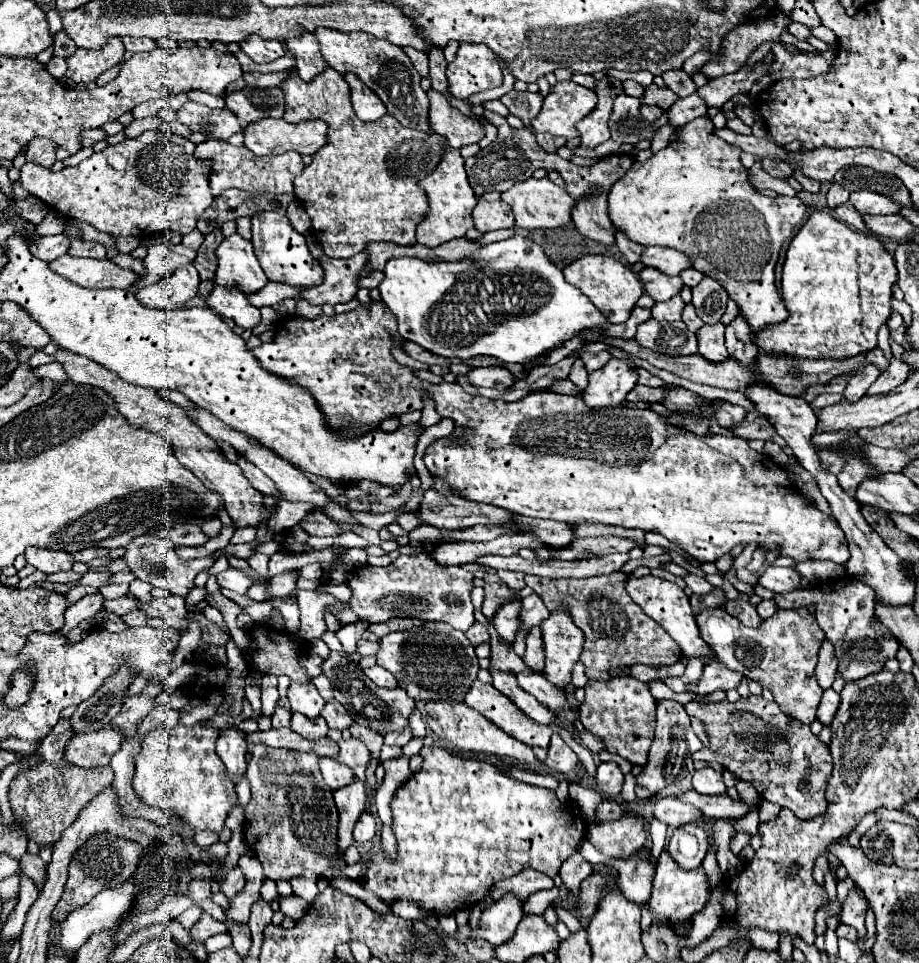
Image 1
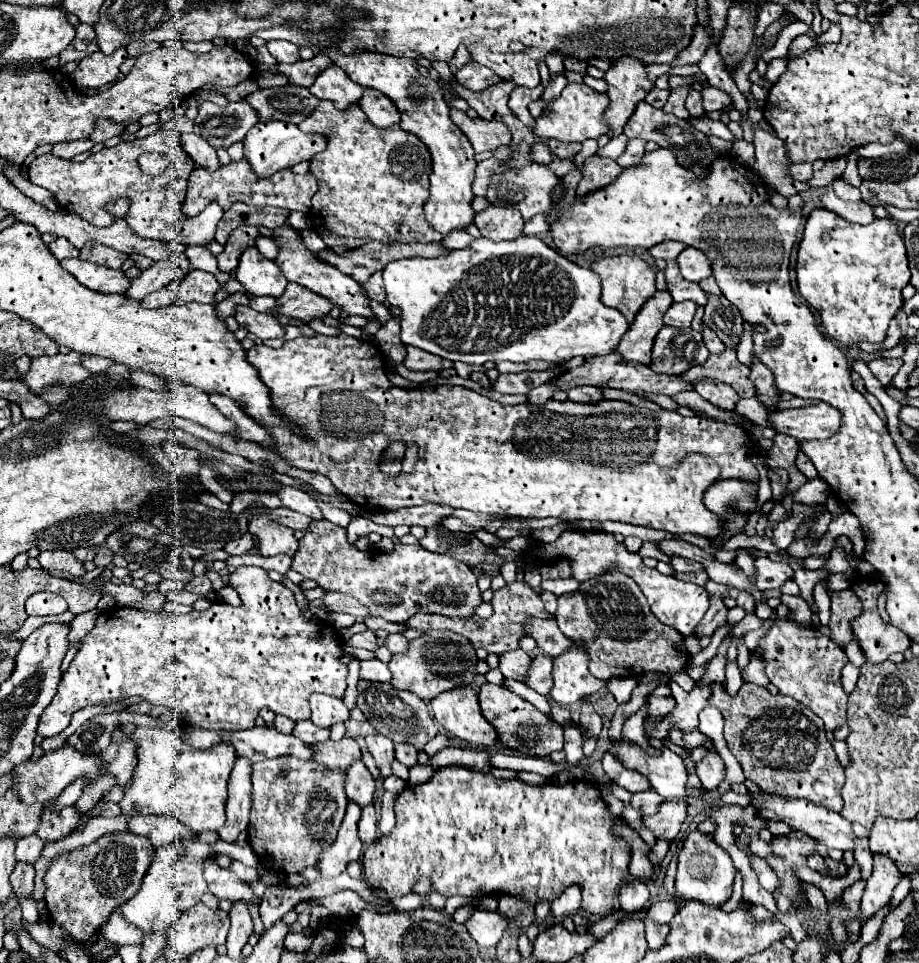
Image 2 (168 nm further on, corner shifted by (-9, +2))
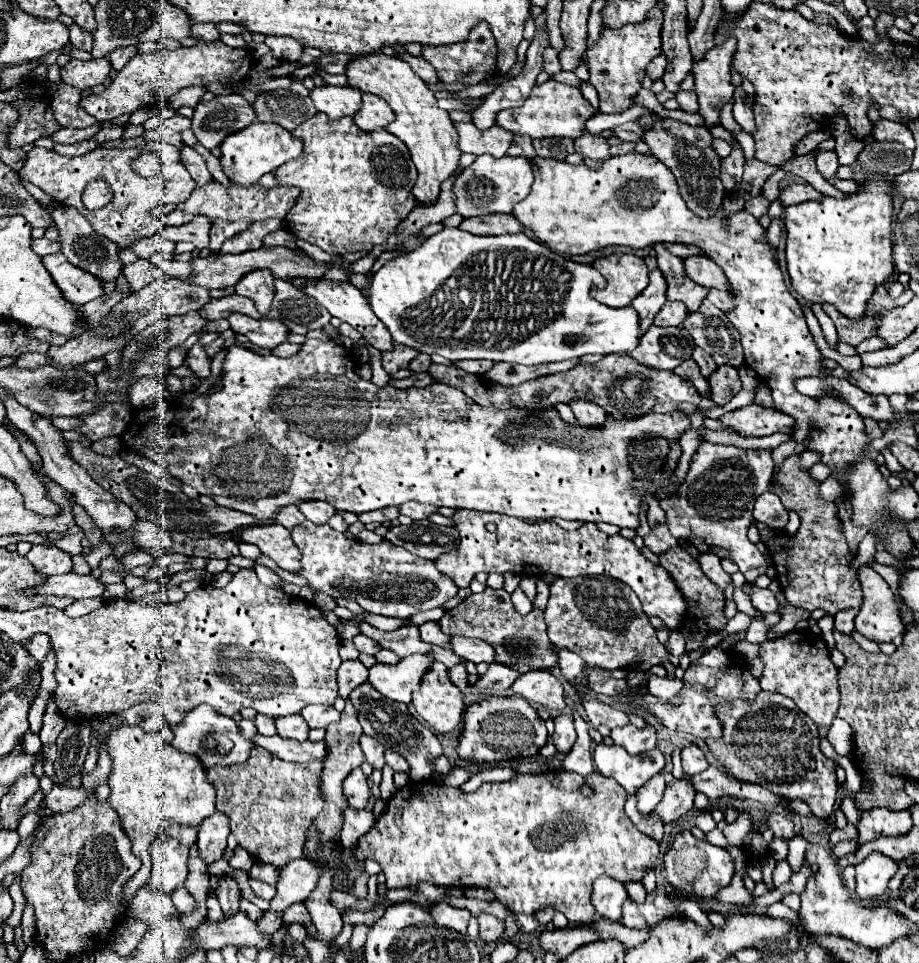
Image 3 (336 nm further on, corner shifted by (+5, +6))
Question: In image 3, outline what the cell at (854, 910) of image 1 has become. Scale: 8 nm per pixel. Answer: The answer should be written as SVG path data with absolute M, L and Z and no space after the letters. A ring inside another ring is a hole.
M872 852L856 864L856 896L860 900L874 900L886 892L890 878L896 874L898 864L880 852Z

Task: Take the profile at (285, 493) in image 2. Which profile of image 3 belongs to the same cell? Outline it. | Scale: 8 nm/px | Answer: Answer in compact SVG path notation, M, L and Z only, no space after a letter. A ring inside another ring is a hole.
M302 500L296 504L296 508L314 524L326 524L326 520L336 512L330 504L322 500Z

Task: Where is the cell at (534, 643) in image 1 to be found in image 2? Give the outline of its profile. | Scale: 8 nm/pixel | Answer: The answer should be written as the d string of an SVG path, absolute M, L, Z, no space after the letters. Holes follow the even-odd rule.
M538 654L532 660L532 668L528 670L528 676L524 678L524 684L532 688L538 694L548 694L552 688L552 658Z

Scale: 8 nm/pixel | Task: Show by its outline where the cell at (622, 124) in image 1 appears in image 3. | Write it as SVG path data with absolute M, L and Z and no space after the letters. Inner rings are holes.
M658 118L654 126L644 128L642 140L650 146L654 156L662 160L670 168L670 172L676 176L680 194L684 202L688 204L688 208L702 218L712 216L714 210L724 200L726 192L720 180L720 156L712 148L714 136L710 134L710 130L706 126L698 128L698 126L682 124L678 120Z

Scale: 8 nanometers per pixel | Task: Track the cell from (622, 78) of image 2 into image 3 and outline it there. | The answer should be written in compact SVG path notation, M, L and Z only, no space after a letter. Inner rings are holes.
M658 2L658 8L650 12L650 20L646 20L646 24L628 24L618 32L610 28L602 28L600 40L594 44L594 48L586 52L590 82L594 84L600 96L600 106L598 106L600 112L618 114L634 104L634 98L642 88L642 78L646 76L648 62L662 52L660 28L662 28L662 2Z

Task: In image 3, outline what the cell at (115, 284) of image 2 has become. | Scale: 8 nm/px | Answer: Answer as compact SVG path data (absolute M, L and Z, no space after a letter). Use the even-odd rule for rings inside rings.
M62 252L48 254L42 258L42 262L68 302L82 306L104 294L104 284L96 280L94 274L70 264Z

